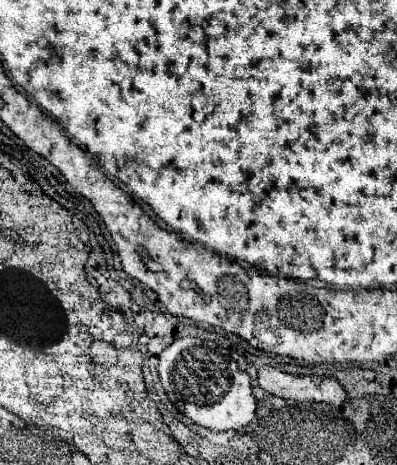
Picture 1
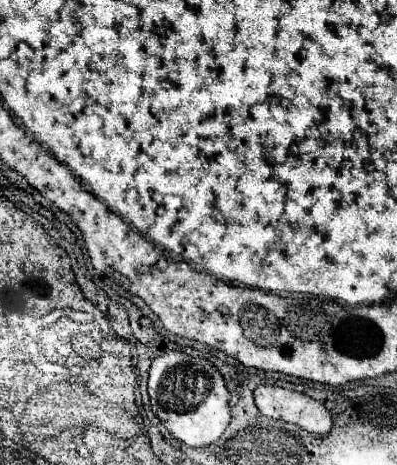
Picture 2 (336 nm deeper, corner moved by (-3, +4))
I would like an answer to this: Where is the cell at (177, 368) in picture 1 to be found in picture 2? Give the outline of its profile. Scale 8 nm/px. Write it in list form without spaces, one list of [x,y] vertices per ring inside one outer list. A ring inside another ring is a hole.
[[[166,351],[152,361],[148,373],[152,411],[178,441],[202,447],[212,445],[224,435],[230,425],[230,391],[214,363],[182,351]]]

